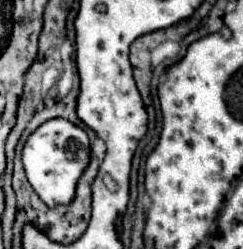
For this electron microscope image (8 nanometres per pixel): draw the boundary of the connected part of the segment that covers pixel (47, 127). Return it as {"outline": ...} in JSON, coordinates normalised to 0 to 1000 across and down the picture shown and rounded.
{"outline":[[[222,474],[181,490],[165,514],[148,514],[123,554],[99,578],[99,610],[91,610],[91,651],[99,651],[99,683],[115,707],[115,731],[132,739],[132,755],[148,763],[198,763],[198,779],[214,787],[214,819],[288,819],[305,779],[313,779],[313,739],[329,723],[329,707],[346,699],[362,651],[370,651],[370,562],[362,538],[280,490],[259,474]]]}

